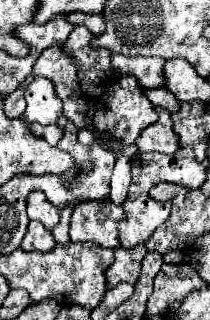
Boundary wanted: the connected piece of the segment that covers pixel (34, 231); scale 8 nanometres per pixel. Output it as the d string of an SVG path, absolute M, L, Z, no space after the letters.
M30 221L28 231L20 243L20 249L24 251L52 251L56 247L56 241L52 237L52 233L48 229L44 229L44 225L40 225L40 221Z

